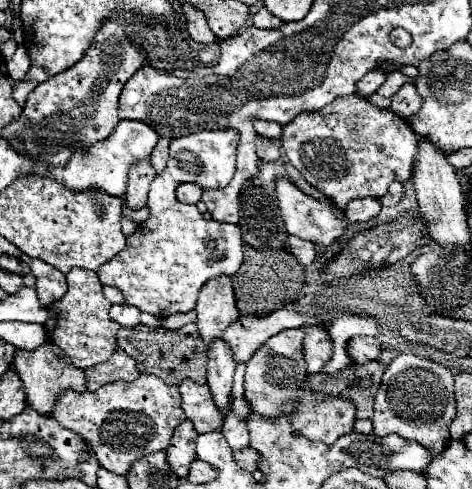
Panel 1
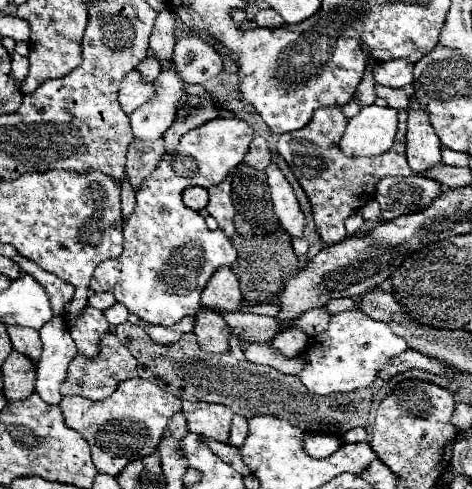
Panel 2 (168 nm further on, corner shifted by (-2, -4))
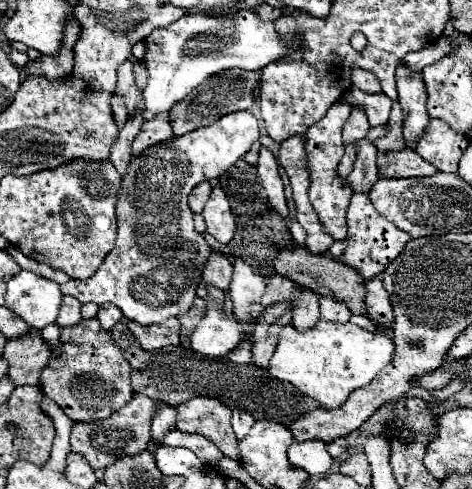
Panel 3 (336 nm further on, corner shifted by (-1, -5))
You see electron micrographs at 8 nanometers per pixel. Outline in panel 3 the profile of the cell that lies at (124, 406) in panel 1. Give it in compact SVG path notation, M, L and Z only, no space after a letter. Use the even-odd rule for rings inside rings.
M134 393L132 399L118 409L118 413L112 413L108 419L102 421L78 421L72 427L72 435L70 435L70 445L76 453L82 453L90 467L96 469L106 469L110 463L114 463L120 455L138 455L142 451L148 449L152 437L150 437L150 425L152 425L152 417L158 411L160 401L154 401L142 393Z

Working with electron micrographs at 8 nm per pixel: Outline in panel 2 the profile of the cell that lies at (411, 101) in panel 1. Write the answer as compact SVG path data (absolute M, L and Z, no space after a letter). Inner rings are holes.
M375 84L375 92L379 98L387 100L387 104L391 108L407 108L409 106L409 96L405 94L403 88L387 88L387 86L381 86L381 84Z

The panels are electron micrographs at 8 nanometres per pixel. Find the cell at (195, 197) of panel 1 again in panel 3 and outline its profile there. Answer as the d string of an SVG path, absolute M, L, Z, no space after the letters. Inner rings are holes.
M200 183L192 189L190 197L188 197L188 205L192 209L192 213L202 213L208 197L210 197L210 191L212 191L212 185L210 183Z

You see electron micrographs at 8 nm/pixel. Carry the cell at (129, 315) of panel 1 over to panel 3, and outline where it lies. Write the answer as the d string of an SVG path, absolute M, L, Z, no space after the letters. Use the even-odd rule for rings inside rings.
M102 305L100 311L98 311L98 315L96 315L96 319L100 321L102 329L110 331L122 319L122 311L116 305Z

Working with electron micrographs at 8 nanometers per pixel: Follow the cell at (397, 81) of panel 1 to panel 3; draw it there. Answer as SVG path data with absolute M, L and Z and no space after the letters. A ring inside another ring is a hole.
M344 101L334 103L326 117L320 119L316 125L312 125L306 131L306 153L308 153L308 169L312 175L312 183L310 183L310 203L314 205L320 221L324 223L324 229L334 237L334 239L344 239L348 229L346 229L346 209L352 197L352 189L350 185L338 177L336 167L342 159L344 153L344 143L342 143L342 127L348 121L350 115L350 105L346 105Z

